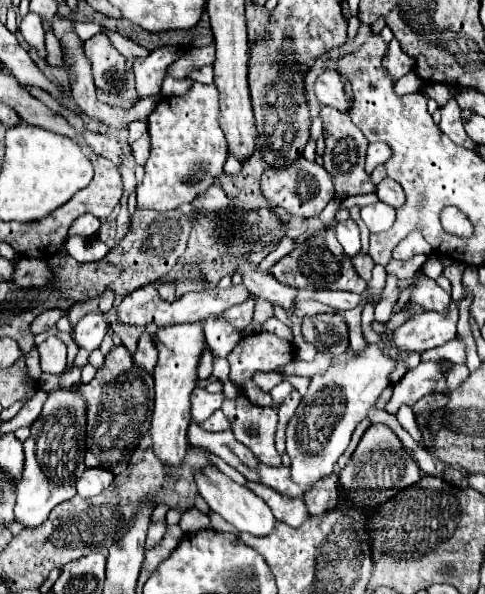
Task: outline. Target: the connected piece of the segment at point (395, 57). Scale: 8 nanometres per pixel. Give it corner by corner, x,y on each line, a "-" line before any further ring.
392,39
392,41
390,41
390,57
386,57
384,65
386,65
386,71
390,71
390,75
392,75
394,79
400,79
402,75
406,75
408,71
414,69
414,59
408,57
408,55
400,49
398,39

